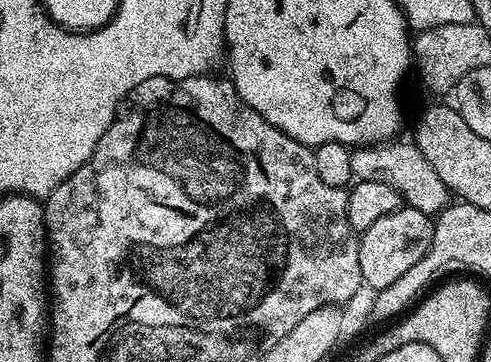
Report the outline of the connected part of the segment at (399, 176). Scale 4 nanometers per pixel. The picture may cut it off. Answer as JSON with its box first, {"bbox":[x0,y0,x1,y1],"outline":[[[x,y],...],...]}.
{"bbox":[352,140,450,216],"outline":[[[389,140],[386,142],[378,142],[375,146],[357,146],[352,150],[352,173],[361,182],[366,180],[378,180],[378,184],[388,184],[390,188],[394,188],[399,192],[401,199],[407,205],[413,206],[418,212],[435,216],[449,205],[450,191],[442,184],[442,176],[438,176],[438,172],[434,172],[434,168],[430,168],[430,160],[426,160],[426,156],[422,156],[422,152],[411,141],[400,142],[401,140]]]}

